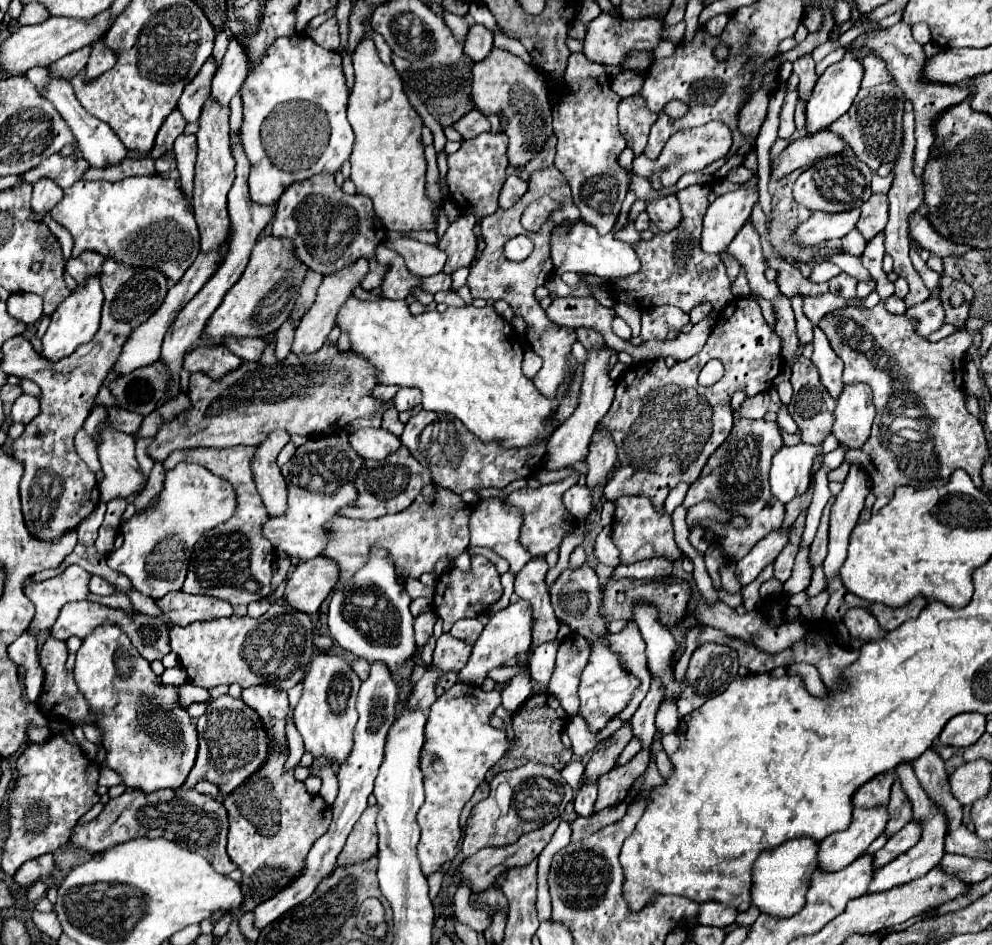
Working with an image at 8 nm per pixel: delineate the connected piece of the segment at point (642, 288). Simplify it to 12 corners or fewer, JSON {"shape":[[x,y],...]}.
{"shape":[[711,186],[675,192],[681,222],[633,244],[639,272],[603,280],[617,302],[721,310],[731,280],[701,248]]}

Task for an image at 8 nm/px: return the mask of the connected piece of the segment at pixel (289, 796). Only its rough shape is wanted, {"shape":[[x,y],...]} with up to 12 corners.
{"shape":[[287,692],[241,700],[273,746],[223,800],[227,854],[253,910],[299,874],[331,808],[283,768]]}

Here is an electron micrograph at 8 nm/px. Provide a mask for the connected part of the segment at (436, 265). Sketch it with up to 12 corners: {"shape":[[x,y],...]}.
{"shape":[[387,234],[389,248],[415,276],[441,272],[447,258],[437,246]]}

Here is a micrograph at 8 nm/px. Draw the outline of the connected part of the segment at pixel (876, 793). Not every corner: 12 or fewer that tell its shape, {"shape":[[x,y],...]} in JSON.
{"shape":[[877,774],[855,790],[853,806],[887,804],[895,776]]}

